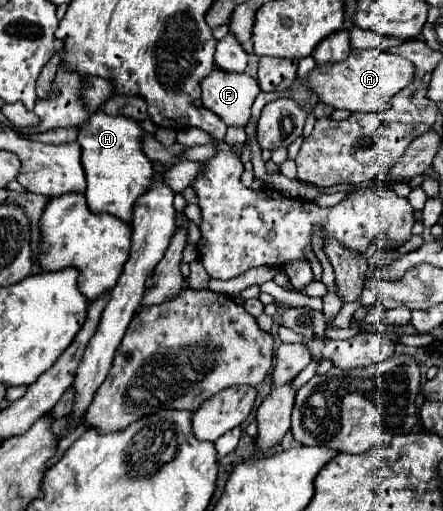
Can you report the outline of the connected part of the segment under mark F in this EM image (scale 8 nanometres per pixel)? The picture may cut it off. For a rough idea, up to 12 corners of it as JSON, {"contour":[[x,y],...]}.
{"contour":[[214,71],[202,105],[228,127],[246,127],[258,81]]}

